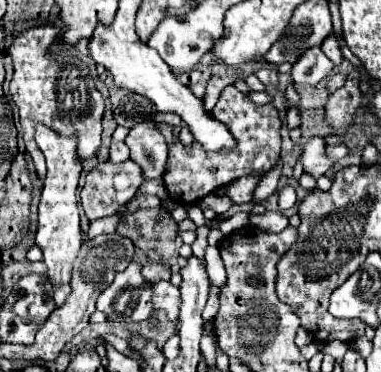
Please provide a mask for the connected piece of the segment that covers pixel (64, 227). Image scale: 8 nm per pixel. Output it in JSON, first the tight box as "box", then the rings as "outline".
{"box":[35,125,83,307],"outline":[[[37,125],[35,141],[45,155],[47,161],[47,177],[39,201],[39,219],[37,219],[37,233],[35,245],[43,251],[43,261],[47,265],[47,277],[53,285],[53,299],[55,305],[61,307],[71,293],[71,271],[77,257],[77,251],[83,243],[81,229],[79,229],[79,209],[77,209],[77,181],[81,175],[81,163],[77,159],[77,141],[75,137],[59,137],[45,125]]]}

